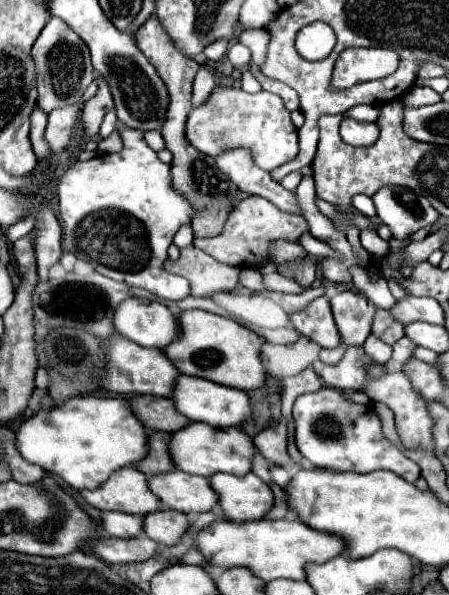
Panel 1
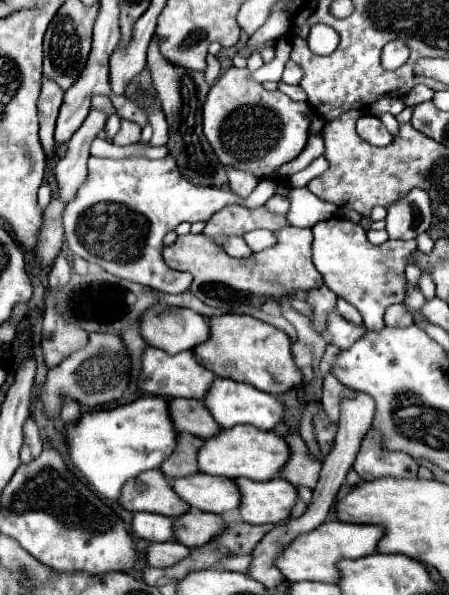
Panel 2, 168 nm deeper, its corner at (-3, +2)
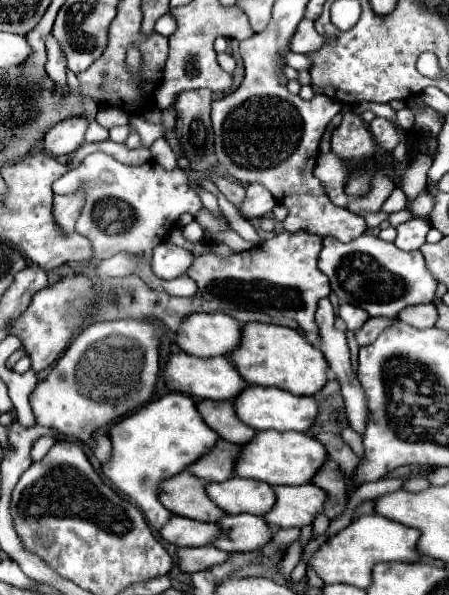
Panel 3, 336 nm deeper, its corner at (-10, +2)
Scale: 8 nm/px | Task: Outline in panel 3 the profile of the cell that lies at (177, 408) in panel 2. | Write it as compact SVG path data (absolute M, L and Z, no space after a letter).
M204 399L198 405L198 411L202 415L202 419L224 439L230 443L238 443L238 445L246 445L254 439L254 435L258 433L254 427L248 427L246 423L242 423L234 411L234 401L210 401Z

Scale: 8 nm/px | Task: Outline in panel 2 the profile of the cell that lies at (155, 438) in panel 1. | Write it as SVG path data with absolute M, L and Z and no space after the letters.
M179 433L175 451L159 467L159 469L163 469L163 475L167 475L167 479L175 479L175 477L185 477L185 475L197 473L195 455L201 445L203 445L203 439L189 435L189 433Z

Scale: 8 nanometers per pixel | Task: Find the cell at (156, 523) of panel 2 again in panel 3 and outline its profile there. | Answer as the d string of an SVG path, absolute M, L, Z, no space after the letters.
M174 515L164 525L160 535L168 543L174 543L178 547L198 547L194 543L214 543L214 539L218 539L218 535L222 533L220 529L222 527L218 523L202 523L202 521Z

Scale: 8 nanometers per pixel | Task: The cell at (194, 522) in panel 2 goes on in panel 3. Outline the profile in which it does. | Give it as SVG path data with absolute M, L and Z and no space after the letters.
M226 515L220 519L222 535L214 545L228 553L258 551L272 539L272 527L258 515Z

